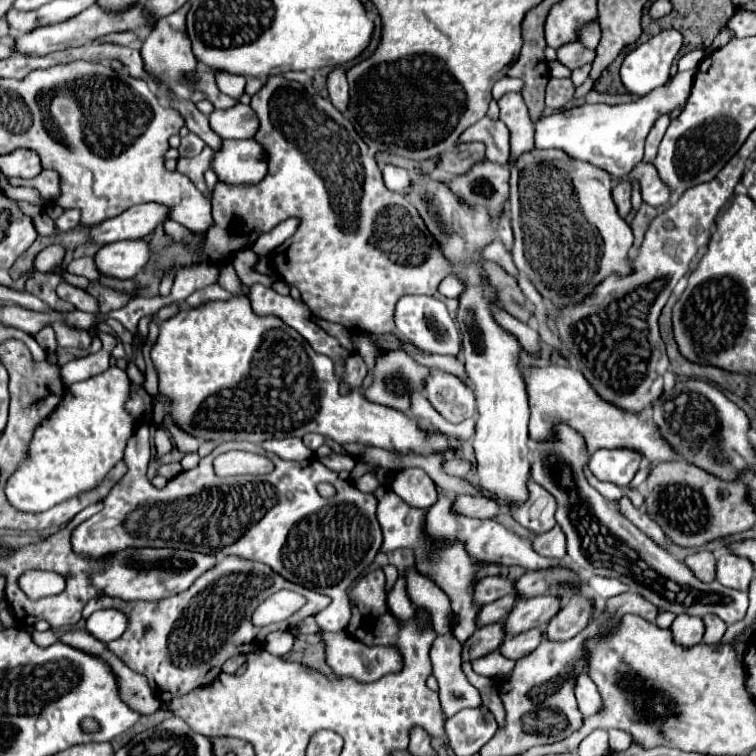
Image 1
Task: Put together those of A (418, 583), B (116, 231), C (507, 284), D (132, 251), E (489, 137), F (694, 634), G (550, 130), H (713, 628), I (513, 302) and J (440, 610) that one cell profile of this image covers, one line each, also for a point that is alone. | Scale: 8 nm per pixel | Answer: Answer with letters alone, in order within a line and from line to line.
A J
B
C I
D
E
F
G
H

